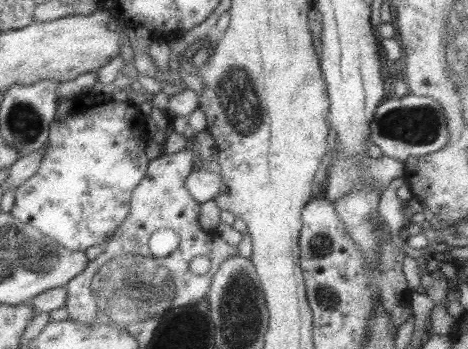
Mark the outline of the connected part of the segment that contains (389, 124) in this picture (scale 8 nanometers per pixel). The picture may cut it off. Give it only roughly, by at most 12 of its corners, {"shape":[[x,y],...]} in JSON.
{"shape":[[438,101],[380,103],[370,141],[404,163],[450,139]]}

